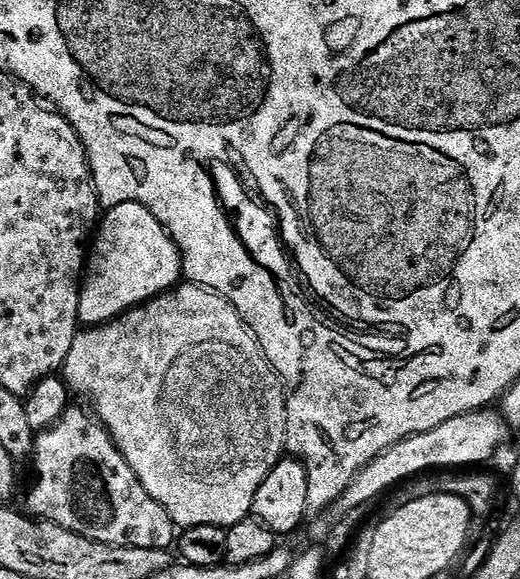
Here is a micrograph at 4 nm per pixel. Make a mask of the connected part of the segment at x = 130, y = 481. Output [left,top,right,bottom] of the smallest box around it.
[30,427,176,549]

